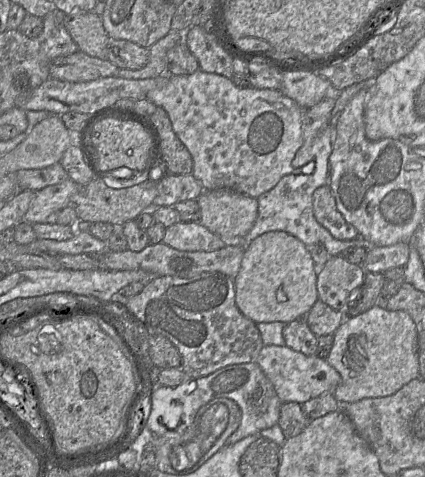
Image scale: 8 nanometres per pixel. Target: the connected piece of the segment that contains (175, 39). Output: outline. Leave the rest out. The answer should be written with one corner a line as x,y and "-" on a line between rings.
170,30
166,36
159,39
149,48
149,60
142,69
118,69
116,77
143,80
168,75
166,73
167,52
177,44
185,44
184,33

